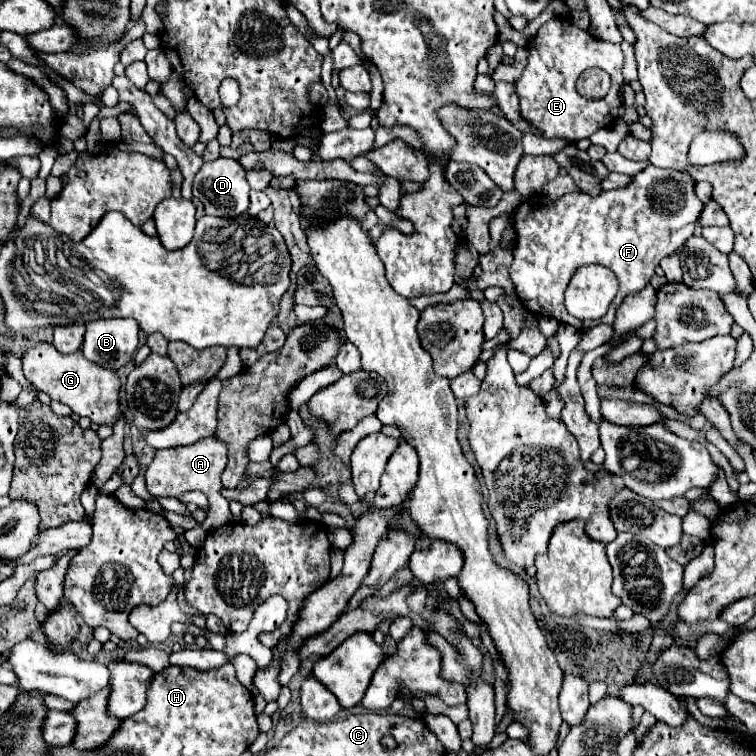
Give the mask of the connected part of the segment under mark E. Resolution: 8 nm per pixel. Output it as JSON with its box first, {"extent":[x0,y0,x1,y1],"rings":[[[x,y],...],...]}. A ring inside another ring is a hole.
{"extent":[516,20,624,142],"rings":[[[548,20],[538,28],[538,34],[528,42],[528,66],[522,78],[516,82],[516,94],[520,98],[520,114],[524,120],[542,130],[544,138],[568,138],[578,142],[592,136],[596,130],[612,124],[622,116],[620,88],[624,54],[620,44],[594,38],[588,30],[580,30],[566,20]],[[586,68],[602,68],[612,76],[612,88],[602,100],[588,100],[576,92],[576,80]]]}

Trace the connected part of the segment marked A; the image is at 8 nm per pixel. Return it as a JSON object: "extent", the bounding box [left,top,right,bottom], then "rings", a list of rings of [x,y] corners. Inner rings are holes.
{"extent":[146,436,232,532],"rings":[[[216,436],[198,440],[196,444],[188,444],[184,448],[166,448],[166,450],[156,450],[152,464],[146,468],[146,488],[152,496],[160,498],[160,496],[178,496],[190,490],[200,490],[206,494],[208,498],[209,511],[204,520],[202,527],[210,532],[228,524],[228,520],[232,520],[232,512],[228,506],[228,500],[222,498],[220,488],[220,476],[224,472],[224,464],[226,464],[226,448],[224,444],[220,444],[220,440],[216,440]]]}

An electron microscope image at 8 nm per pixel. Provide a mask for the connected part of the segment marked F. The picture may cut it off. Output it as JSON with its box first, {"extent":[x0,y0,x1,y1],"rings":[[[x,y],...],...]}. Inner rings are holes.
{"extent":[510,166,702,330],"rings":[[[648,166],[640,174],[634,176],[632,184],[622,190],[610,190],[602,192],[600,196],[592,198],[582,192],[564,194],[558,200],[550,200],[544,194],[532,196],[528,200],[522,200],[522,204],[514,210],[514,230],[516,230],[516,246],[514,246],[514,260],[510,266],[510,278],[516,286],[516,294],[524,308],[538,316],[554,316],[562,324],[570,324],[576,330],[588,330],[596,324],[614,324],[614,312],[620,306],[620,302],[628,294],[640,292],[650,278],[654,276],[654,268],[658,262],[676,250],[684,246],[684,242],[694,234],[696,220],[702,212],[702,202],[694,194],[694,180],[690,176],[684,176],[684,172],[678,170],[664,170],[656,166]],[[596,262],[600,266],[612,268],[612,272],[618,278],[618,296],[612,300],[608,312],[600,320],[578,320],[568,314],[564,308],[564,290],[572,278],[572,274],[582,266]]]}

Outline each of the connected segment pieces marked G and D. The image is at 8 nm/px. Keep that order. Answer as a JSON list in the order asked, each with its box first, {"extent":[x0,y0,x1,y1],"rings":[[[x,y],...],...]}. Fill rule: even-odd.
[{"extent":[22,342,120,426],"rings":[[[42,342],[26,352],[22,358],[24,362],[24,376],[42,392],[46,392],[52,400],[64,402],[70,410],[78,416],[90,418],[94,424],[114,426],[120,412],[120,378],[116,372],[108,372],[108,368],[100,368],[90,360],[84,360],[84,354],[78,350],[74,354],[60,354],[52,344]]]},{"extent":[192,158,250,218],"rings":[[[218,158],[214,162],[206,162],[200,168],[198,176],[194,178],[194,188],[192,188],[192,194],[204,204],[206,214],[220,218],[236,218],[244,214],[250,206],[248,192],[250,186],[246,182],[246,170],[238,164],[238,160],[232,158]]]}]

